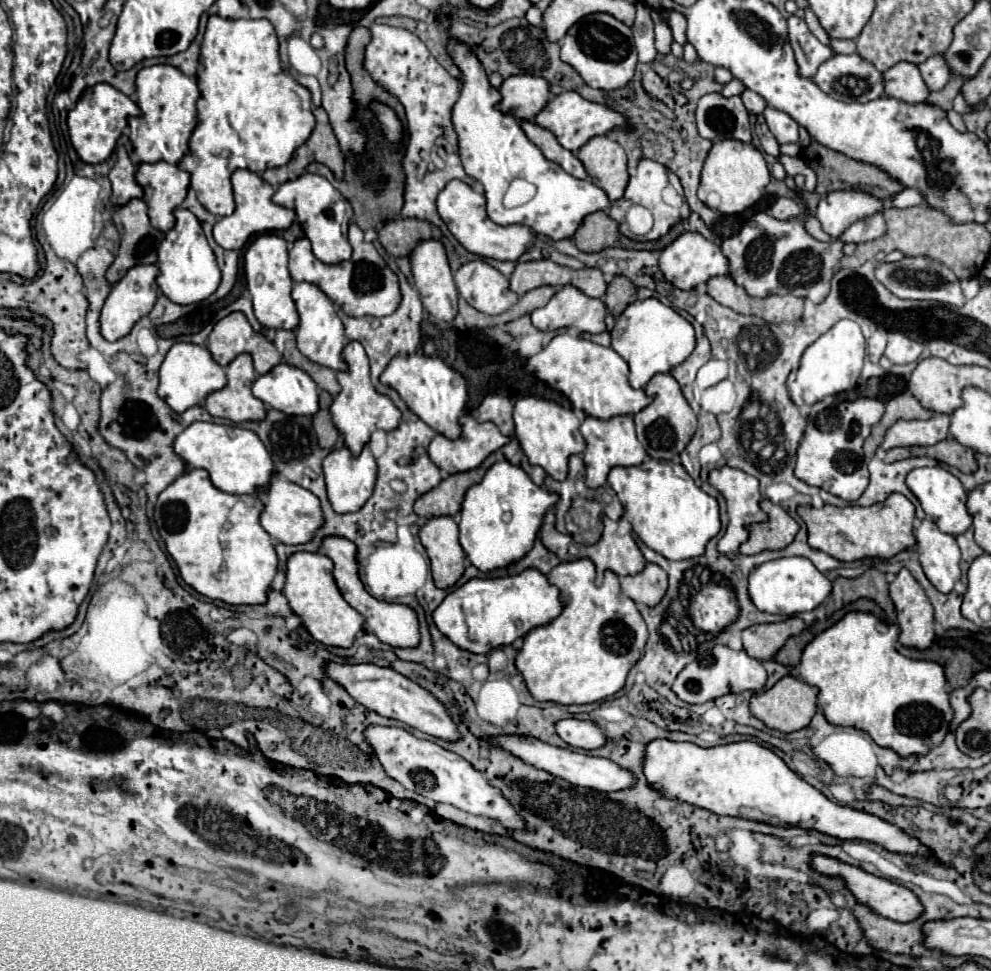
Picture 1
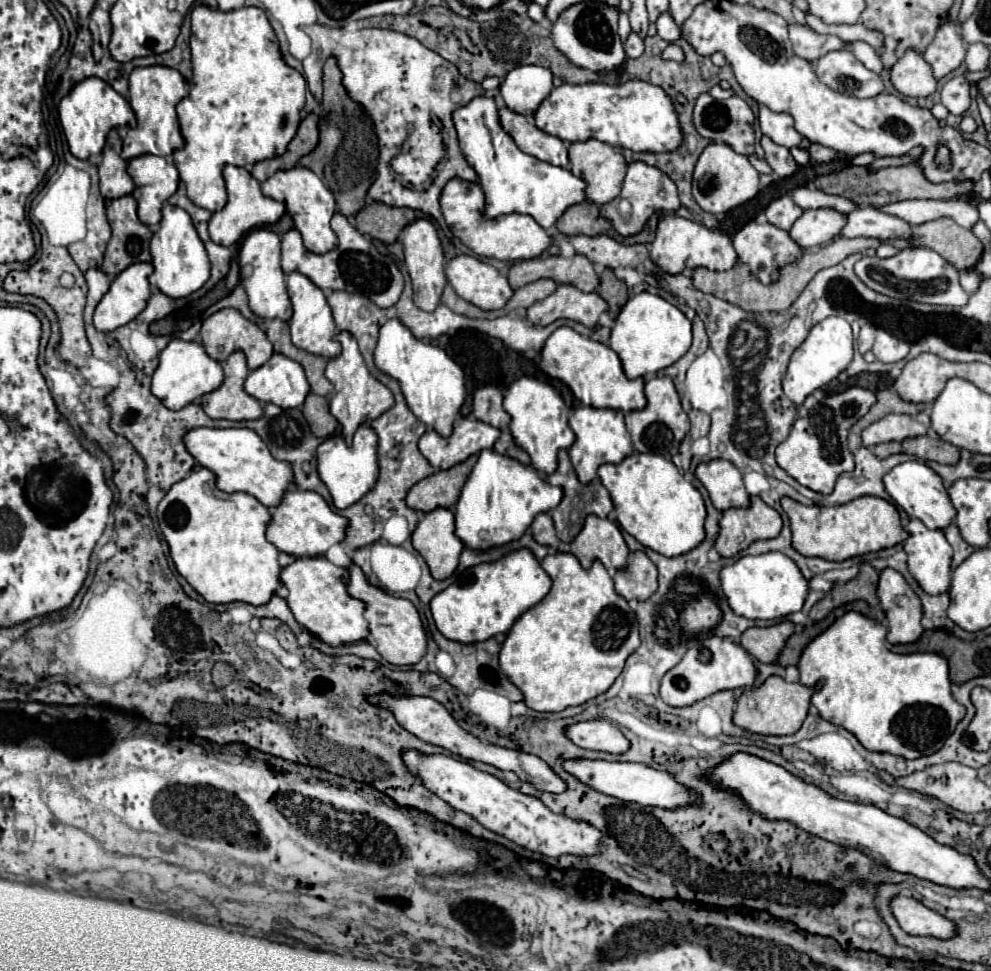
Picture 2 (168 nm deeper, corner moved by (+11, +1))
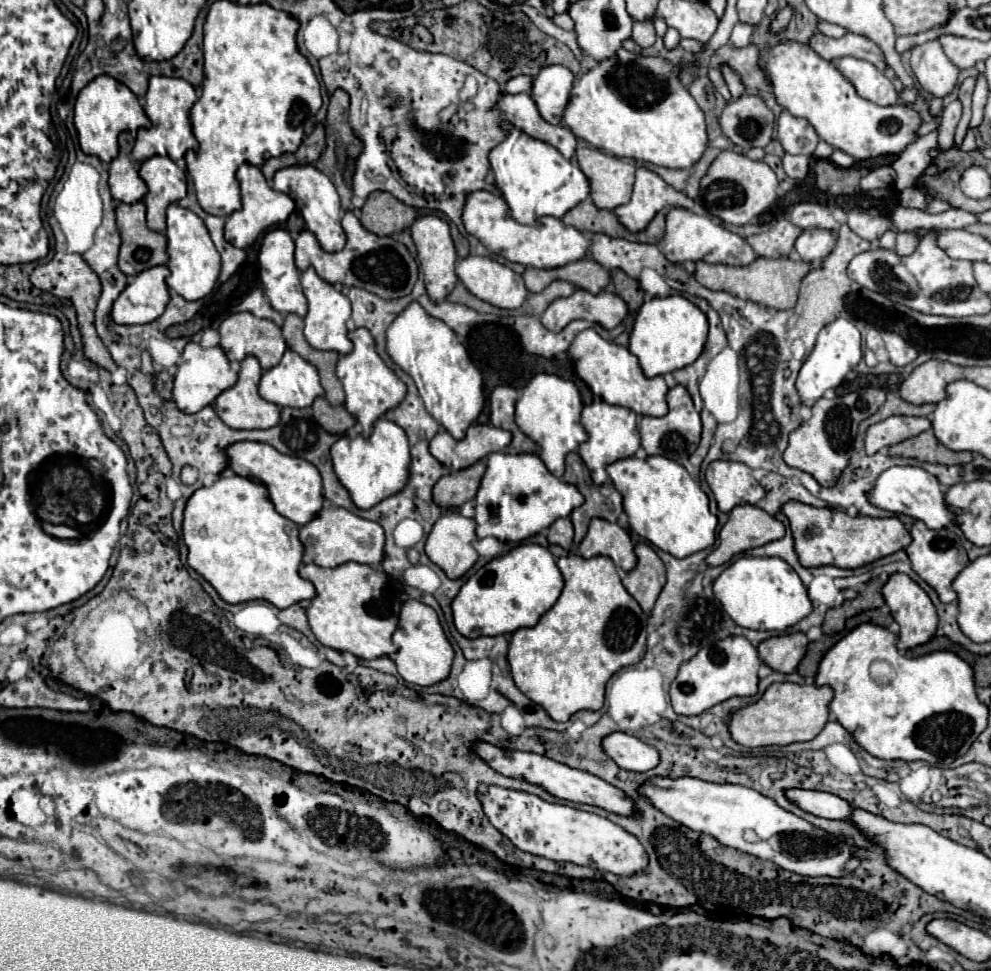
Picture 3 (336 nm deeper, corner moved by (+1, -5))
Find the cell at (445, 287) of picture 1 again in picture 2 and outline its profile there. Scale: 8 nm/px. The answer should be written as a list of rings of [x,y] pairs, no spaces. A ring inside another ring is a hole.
[[[418,219],[410,223],[402,233],[400,233],[400,243],[404,247],[404,265],[406,271],[412,279],[412,289],[414,289],[414,305],[420,307],[422,311],[434,311],[440,303],[444,285],[446,285],[446,275],[444,275],[444,255],[440,247],[438,233],[434,225],[428,219]]]

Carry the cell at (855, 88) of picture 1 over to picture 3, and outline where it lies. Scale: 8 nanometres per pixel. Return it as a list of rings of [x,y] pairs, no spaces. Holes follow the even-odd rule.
[[[840,57],[834,59],[834,63],[844,73],[844,77],[856,87],[860,97],[882,107],[898,103],[898,93],[894,91],[892,81],[872,63],[856,57]]]

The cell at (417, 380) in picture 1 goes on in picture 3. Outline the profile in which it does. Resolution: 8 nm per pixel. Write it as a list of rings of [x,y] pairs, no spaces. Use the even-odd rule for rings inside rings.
[[[412,301],[388,327],[386,331],[388,343],[388,355],[392,357],[394,363],[398,363],[416,383],[418,393],[424,401],[426,411],[454,437],[454,439],[462,439],[466,435],[466,429],[470,427],[470,423],[482,413],[484,409],[484,373],[472,363],[468,349],[456,341],[456,333],[440,319],[428,315],[424,311],[424,307],[416,301]]]

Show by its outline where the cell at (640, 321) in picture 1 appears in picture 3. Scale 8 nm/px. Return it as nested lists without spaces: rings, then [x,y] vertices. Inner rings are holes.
[[[682,295],[654,297],[640,307],[628,349],[638,357],[644,375],[656,377],[694,363],[704,349],[706,337],[708,337],[708,319],[692,301],[688,301]]]

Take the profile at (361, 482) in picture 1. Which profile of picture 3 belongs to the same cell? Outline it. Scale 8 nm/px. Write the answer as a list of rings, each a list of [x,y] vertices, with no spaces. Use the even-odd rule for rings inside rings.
[[[380,419],[376,423],[376,429],[370,437],[364,437],[364,435],[356,435],[354,439],[350,439],[348,435],[342,435],[330,449],[330,455],[332,455],[332,463],[334,463],[334,471],[340,479],[340,483],[344,483],[344,487],[348,489],[352,501],[356,503],[356,507],[360,509],[370,509],[374,507],[376,503],[380,503],[382,499],[390,497],[390,495],[396,495],[400,493],[408,479],[410,479],[410,445],[408,445],[408,435],[406,431],[396,425],[394,421],[388,421],[388,419]]]

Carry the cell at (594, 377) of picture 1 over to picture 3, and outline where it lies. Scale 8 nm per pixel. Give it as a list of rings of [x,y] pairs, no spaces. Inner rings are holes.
[[[588,329],[588,331],[582,331],[580,335],[576,335],[568,353],[574,359],[578,377],[590,385],[594,395],[602,397],[604,401],[608,401],[612,405],[628,407],[628,409],[636,411],[638,415],[662,417],[668,413],[668,405],[666,405],[668,385],[666,385],[664,377],[658,375],[654,379],[648,379],[642,373],[636,355],[632,355],[628,347],[610,343],[610,341],[602,339],[594,329]]]

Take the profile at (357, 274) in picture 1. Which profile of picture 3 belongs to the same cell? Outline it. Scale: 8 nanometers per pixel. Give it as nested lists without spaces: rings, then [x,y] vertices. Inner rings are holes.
[[[348,211],[342,217],[342,227],[346,231],[348,241],[346,241],[346,247],[336,253],[324,251],[318,245],[318,239],[308,229],[300,231],[300,235],[296,237],[296,267],[300,271],[314,267],[316,273],[332,285],[342,283],[342,285],[350,285],[350,287],[352,285],[364,287],[366,291],[372,291],[384,299],[408,295],[412,291],[412,287],[418,279],[418,265],[404,243],[400,243],[394,237],[378,237],[378,235],[366,231],[360,225],[354,211]]]

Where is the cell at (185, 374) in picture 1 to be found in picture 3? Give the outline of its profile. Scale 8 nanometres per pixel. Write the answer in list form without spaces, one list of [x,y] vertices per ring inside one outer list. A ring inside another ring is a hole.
[[[188,343],[182,353],[182,363],[178,365],[176,377],[174,377],[174,401],[178,409],[184,413],[198,413],[206,405],[210,405],[222,391],[232,387],[238,379],[238,373],[230,367],[230,361],[222,347],[210,347],[204,349],[198,343]]]

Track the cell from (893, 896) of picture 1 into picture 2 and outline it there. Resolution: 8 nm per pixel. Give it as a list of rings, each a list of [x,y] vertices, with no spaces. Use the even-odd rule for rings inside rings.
[[[892,897],[890,909],[898,925],[910,935],[932,935],[938,939],[954,935],[952,921],[934,913],[914,897]]]

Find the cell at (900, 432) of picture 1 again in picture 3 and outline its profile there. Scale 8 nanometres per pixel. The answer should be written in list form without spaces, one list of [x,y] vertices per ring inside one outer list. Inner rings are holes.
[[[888,417],[866,431],[866,453],[874,455],[882,447],[896,445],[912,435],[930,429],[930,421],[926,417]]]

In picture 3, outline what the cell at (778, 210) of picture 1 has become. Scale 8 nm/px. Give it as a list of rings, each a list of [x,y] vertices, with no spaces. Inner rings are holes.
[[[806,201],[795,204],[788,213],[788,219],[802,229],[828,229],[838,231],[840,221],[832,217],[828,206],[818,202]]]

